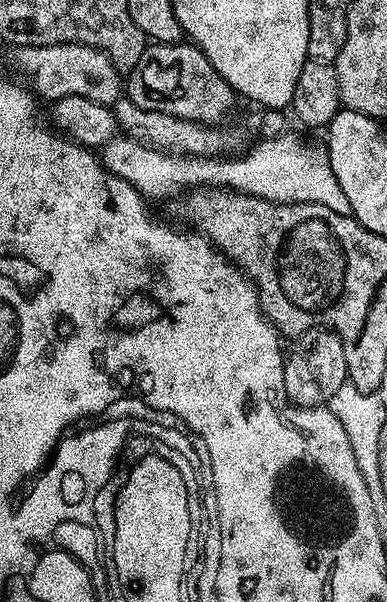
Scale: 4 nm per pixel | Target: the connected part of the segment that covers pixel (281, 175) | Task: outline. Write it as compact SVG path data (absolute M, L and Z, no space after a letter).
M116 136L112 140L108 140L100 147L100 157L102 164L108 168L108 172L112 172L116 176L120 176L124 180L128 180L128 184L132 184L136 187L142 195L147 199L153 200L153 198L170 198L173 194L178 194L182 189L185 191L187 188L201 188L204 186L221 186L228 190L239 190L241 194L251 194L257 198L263 198L269 202L275 201L279 204L293 204L296 202L315 202L316 204L324 204L324 208L332 208L332 212L337 214L350 214L350 205L348 204L348 196L344 196L344 188L340 188L340 180L336 180L336 172L332 172L332 164L330 163L330 157L326 155L325 149L319 148L318 150L314 146L306 147L301 146L294 138L286 138L287 136L274 136L269 140L262 140L266 142L258 142L250 151L247 152L243 158L234 158L238 156L183 156L180 154L171 154L164 150L157 150L155 146L145 146L143 142L138 142L135 138L127 138L125 136Z

